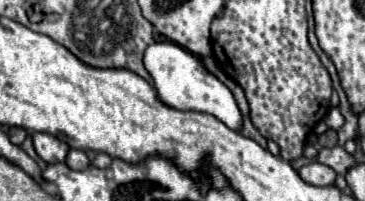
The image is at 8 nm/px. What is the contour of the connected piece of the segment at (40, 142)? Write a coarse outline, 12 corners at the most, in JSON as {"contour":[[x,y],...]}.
{"contour":[[32,134],[44,162],[66,160],[70,146],[52,134]]}

